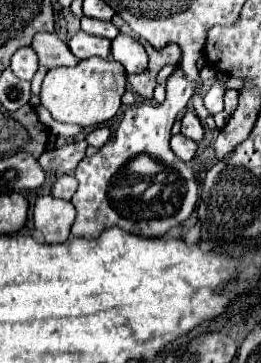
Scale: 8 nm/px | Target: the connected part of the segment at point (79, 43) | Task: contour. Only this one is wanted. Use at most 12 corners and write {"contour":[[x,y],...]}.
{"contour":[[79,31],[69,49],[77,59],[109,57],[111,41]]}

